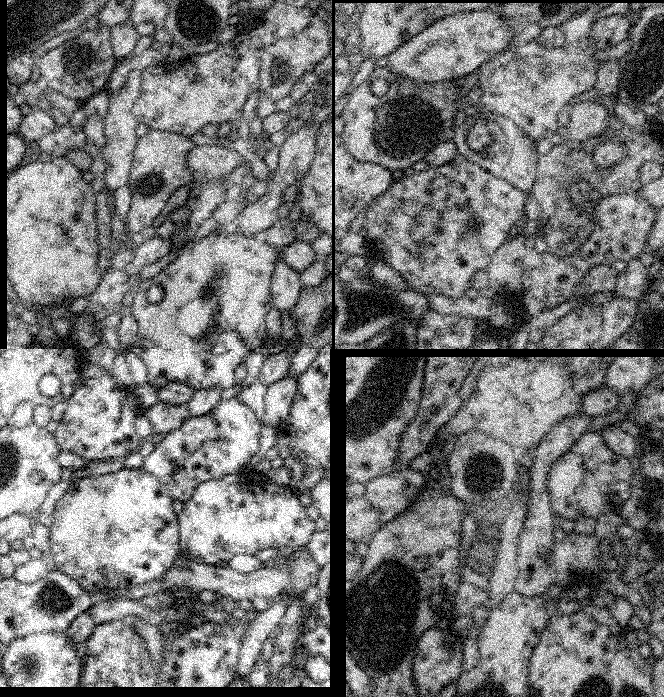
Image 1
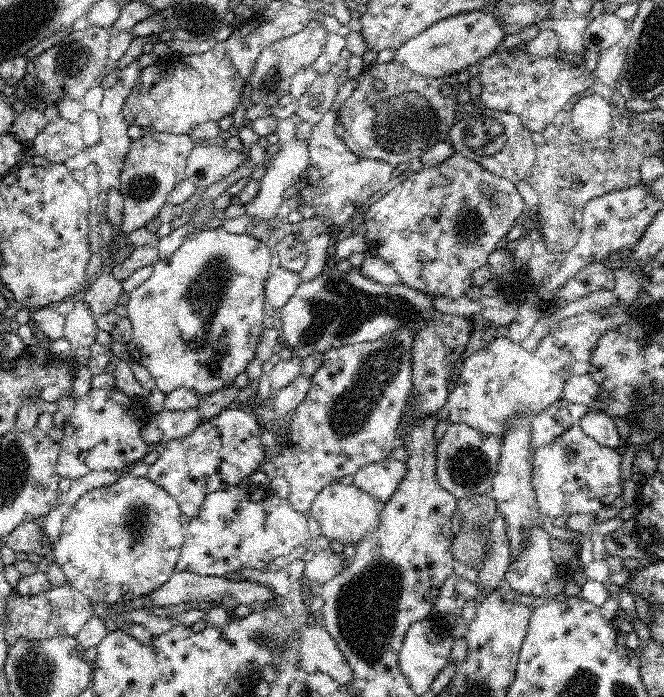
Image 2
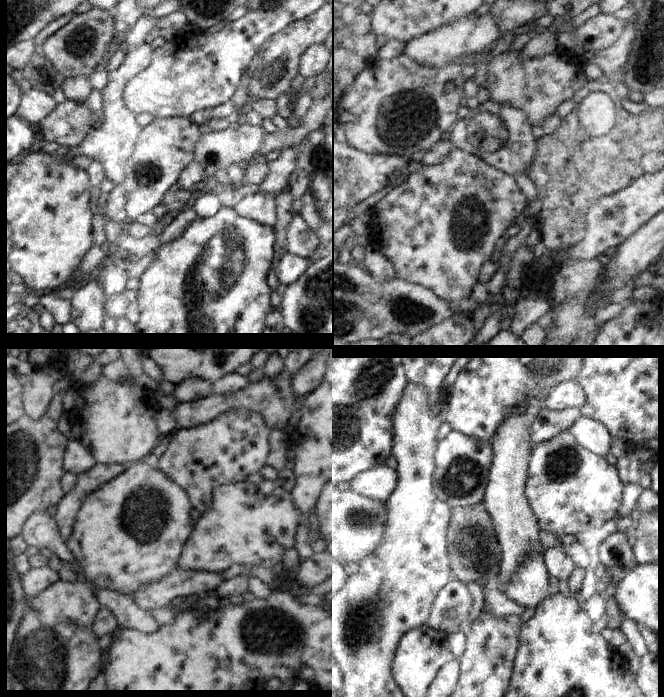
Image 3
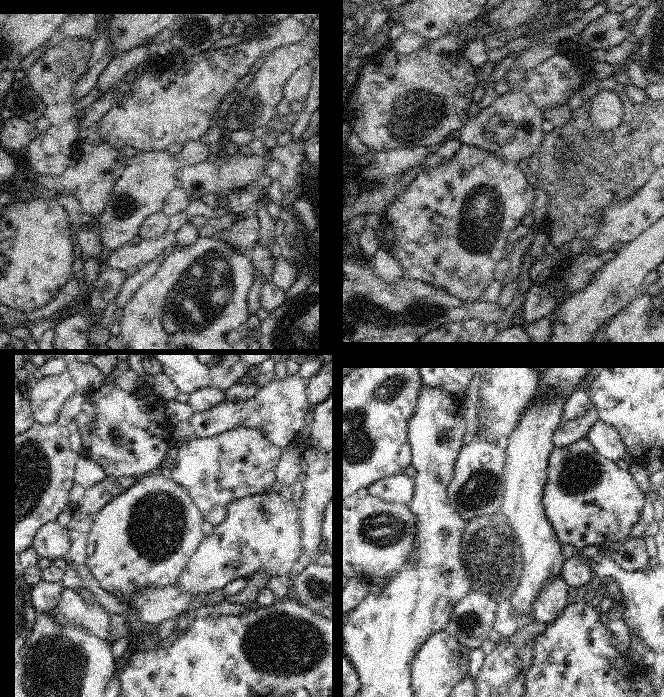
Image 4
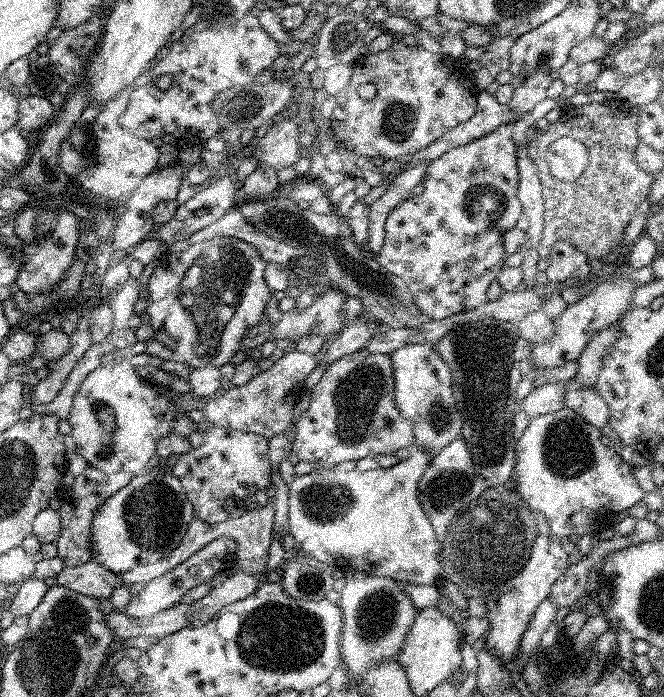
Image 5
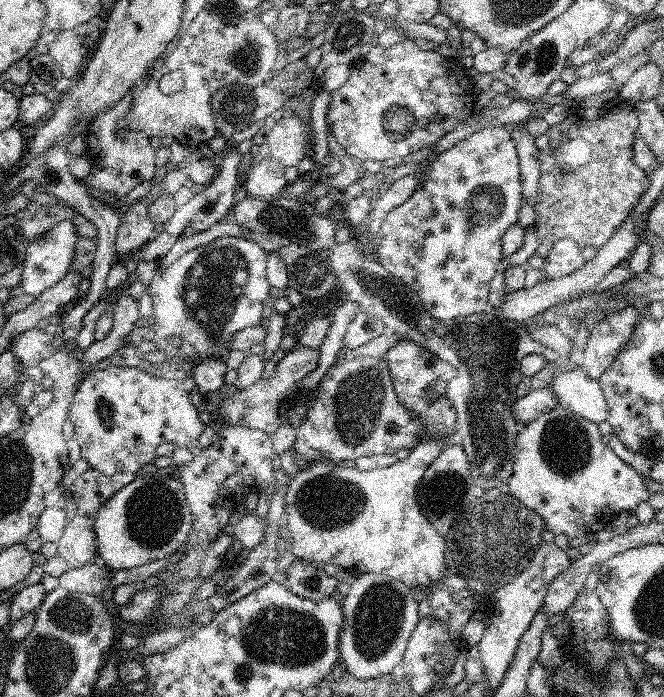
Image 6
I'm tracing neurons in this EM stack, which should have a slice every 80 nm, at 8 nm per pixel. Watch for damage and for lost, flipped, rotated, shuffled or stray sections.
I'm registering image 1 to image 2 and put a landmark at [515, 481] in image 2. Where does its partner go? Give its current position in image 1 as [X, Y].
[528, 489]

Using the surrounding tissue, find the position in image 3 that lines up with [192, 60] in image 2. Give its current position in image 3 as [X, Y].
[198, 44]

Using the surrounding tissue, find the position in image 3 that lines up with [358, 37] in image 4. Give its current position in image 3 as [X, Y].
[349, 40]

